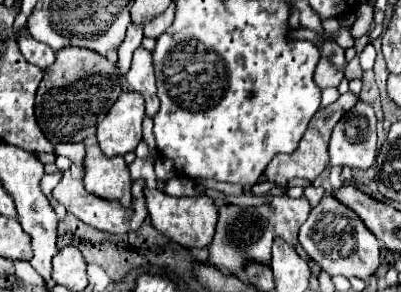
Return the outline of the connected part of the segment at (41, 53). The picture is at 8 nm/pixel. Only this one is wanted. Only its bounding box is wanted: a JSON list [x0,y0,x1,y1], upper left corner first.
[18,28,54,68]

